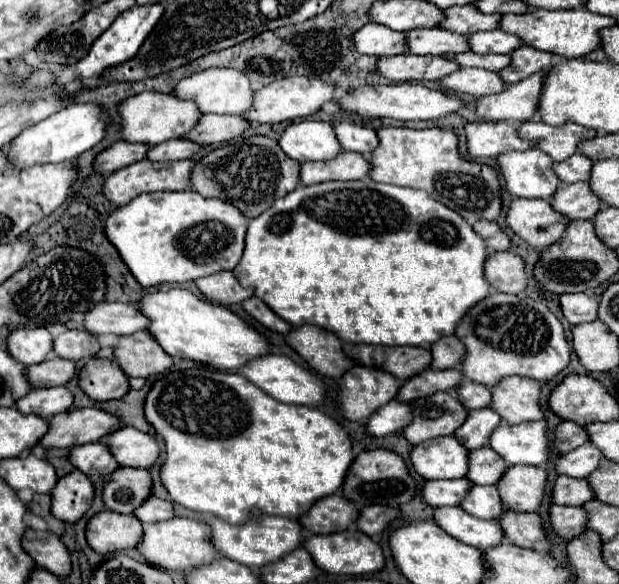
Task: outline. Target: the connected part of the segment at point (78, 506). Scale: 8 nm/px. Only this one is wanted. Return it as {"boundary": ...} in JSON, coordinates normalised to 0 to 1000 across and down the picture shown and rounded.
{"boundary":[[[118,803],[115,810],[95,820],[82,848],[86,848],[82,861],[86,882],[105,896],[124,896],[147,868],[153,837],[141,813],[134,813],[128,803]]]}

